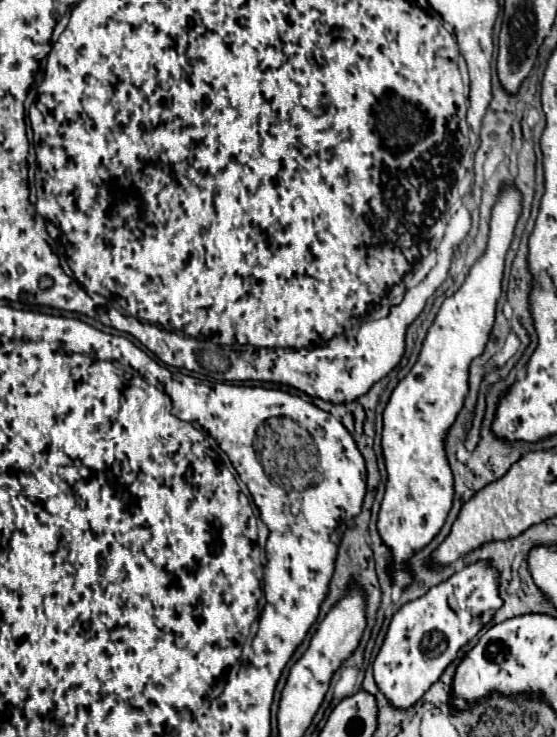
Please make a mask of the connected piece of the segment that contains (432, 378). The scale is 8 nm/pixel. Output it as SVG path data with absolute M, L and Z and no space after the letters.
M505 185L493 207L487 251L471 267L459 291L443 301L433 325L427 331L417 363L393 389L383 411L381 445L389 477L377 529L383 543L393 551L393 581L401 587L411 583L405 561L439 533L453 503L453 473L449 461L445 459L445 437L469 391L469 365L483 353L495 321L495 307L501 297L505 253L511 245L519 211L519 191L513 185Z

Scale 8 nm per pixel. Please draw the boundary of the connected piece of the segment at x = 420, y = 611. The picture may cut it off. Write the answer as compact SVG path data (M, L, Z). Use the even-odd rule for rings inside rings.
M477 561L457 571L449 581L429 589L423 597L405 603L393 615L385 643L373 663L375 683L393 707L413 707L457 657L457 651L491 621L503 605L497 587L497 569L487 561Z

